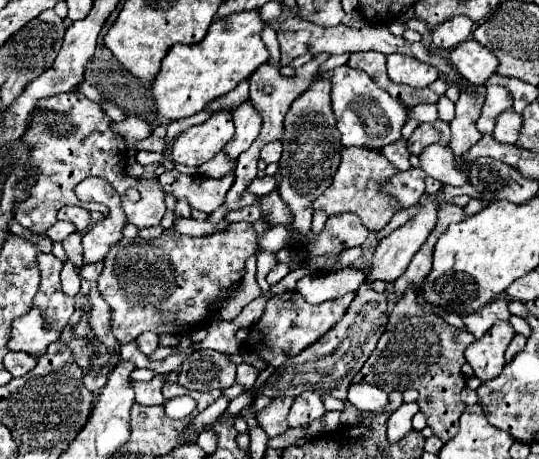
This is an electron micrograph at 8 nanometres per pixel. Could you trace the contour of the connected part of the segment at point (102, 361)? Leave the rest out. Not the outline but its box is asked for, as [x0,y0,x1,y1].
[58,279,120,375]

